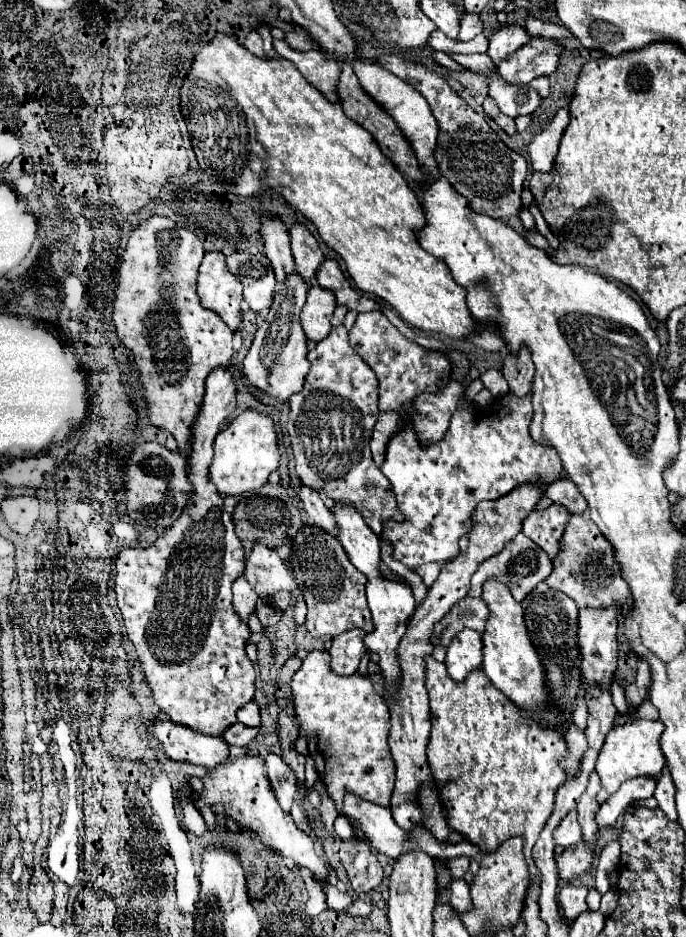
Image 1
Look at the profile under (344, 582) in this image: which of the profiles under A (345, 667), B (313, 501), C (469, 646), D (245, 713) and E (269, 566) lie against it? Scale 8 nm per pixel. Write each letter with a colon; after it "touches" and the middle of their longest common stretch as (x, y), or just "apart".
A: touches (351, 628)
B: touches (323, 530)
C: apart
D: apart
E: touches (295, 579)

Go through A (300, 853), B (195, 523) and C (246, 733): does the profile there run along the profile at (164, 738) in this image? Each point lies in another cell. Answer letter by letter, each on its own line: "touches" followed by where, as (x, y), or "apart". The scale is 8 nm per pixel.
A: touches (219, 763)
B: touches (192, 728)
C: touches (225, 741)

